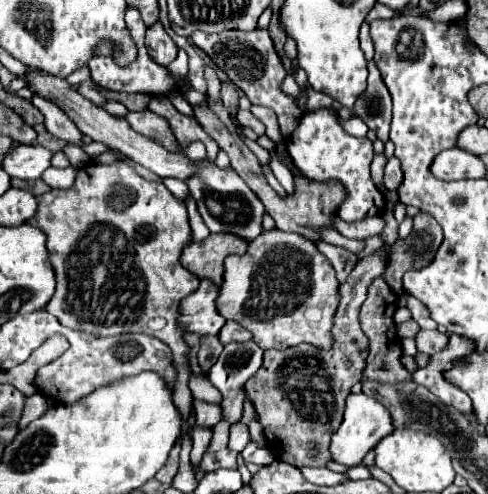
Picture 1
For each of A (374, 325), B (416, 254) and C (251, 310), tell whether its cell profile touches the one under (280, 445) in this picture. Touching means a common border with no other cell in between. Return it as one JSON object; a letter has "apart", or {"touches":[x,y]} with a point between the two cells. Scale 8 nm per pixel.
{"A":{"touches":[360,326]},"B":{"touches":[387,259]},"C":{"touches":[308,342]}}

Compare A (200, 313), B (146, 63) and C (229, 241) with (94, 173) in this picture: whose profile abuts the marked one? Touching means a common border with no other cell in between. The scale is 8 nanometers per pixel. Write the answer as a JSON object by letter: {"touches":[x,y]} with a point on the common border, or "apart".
{"A":{"touches":[180,304]},"B":"apart","C":{"touches":[183,265]}}

